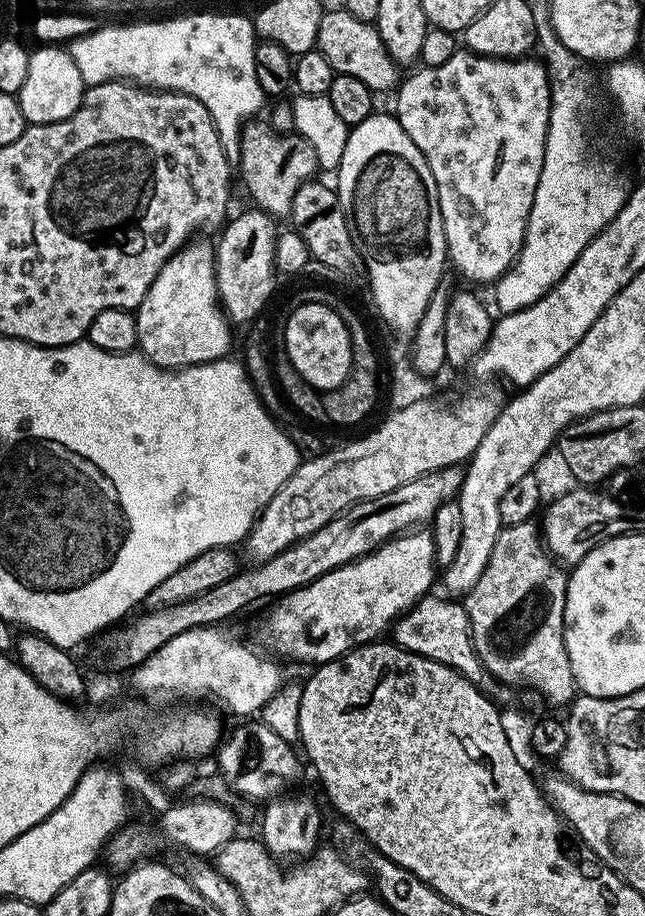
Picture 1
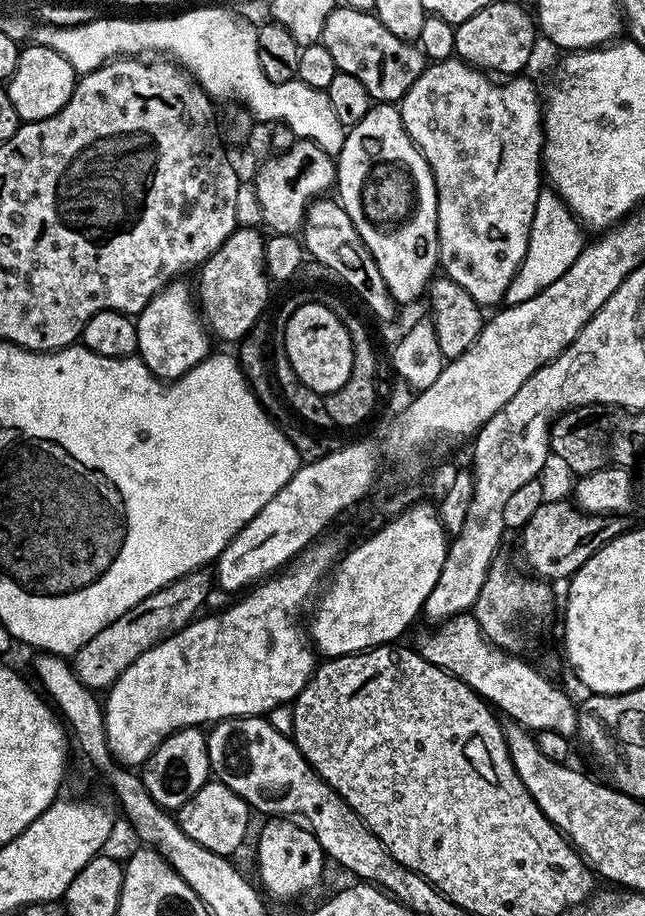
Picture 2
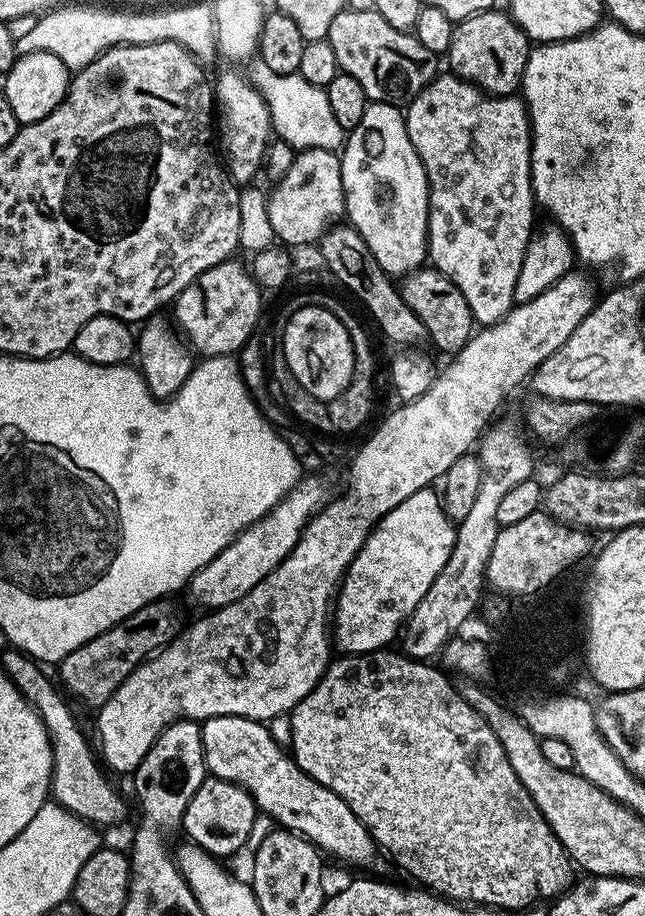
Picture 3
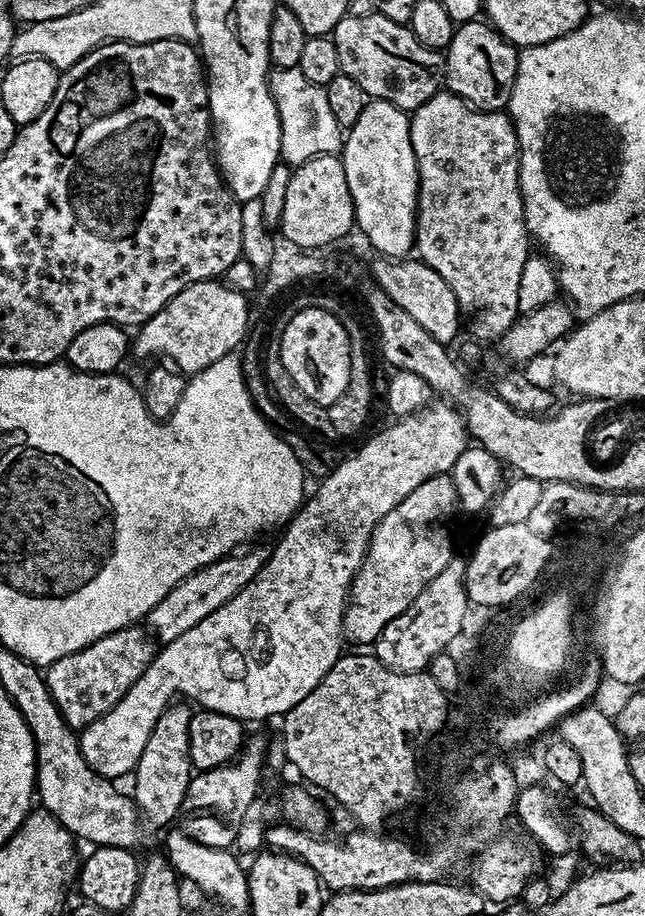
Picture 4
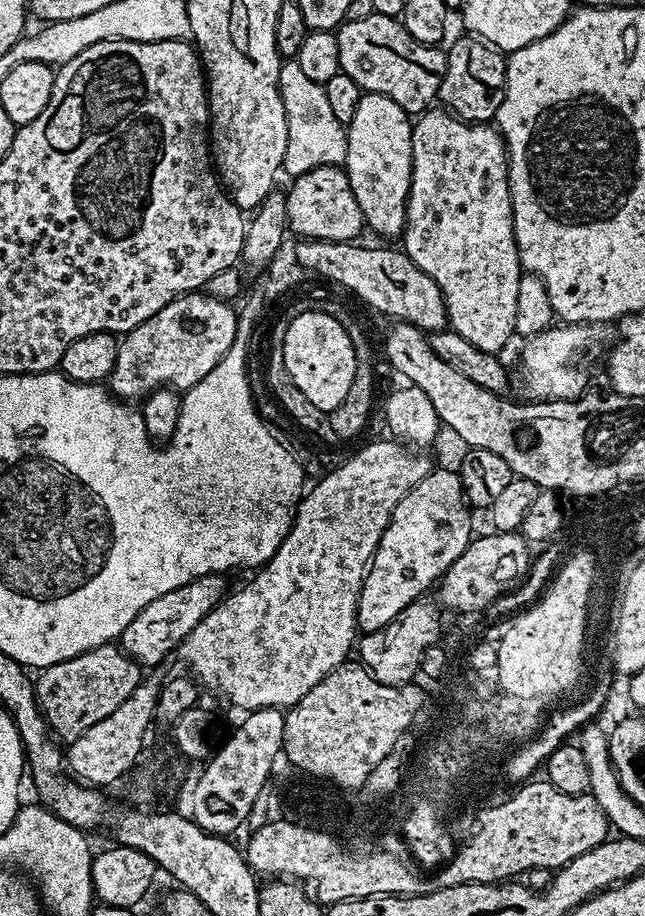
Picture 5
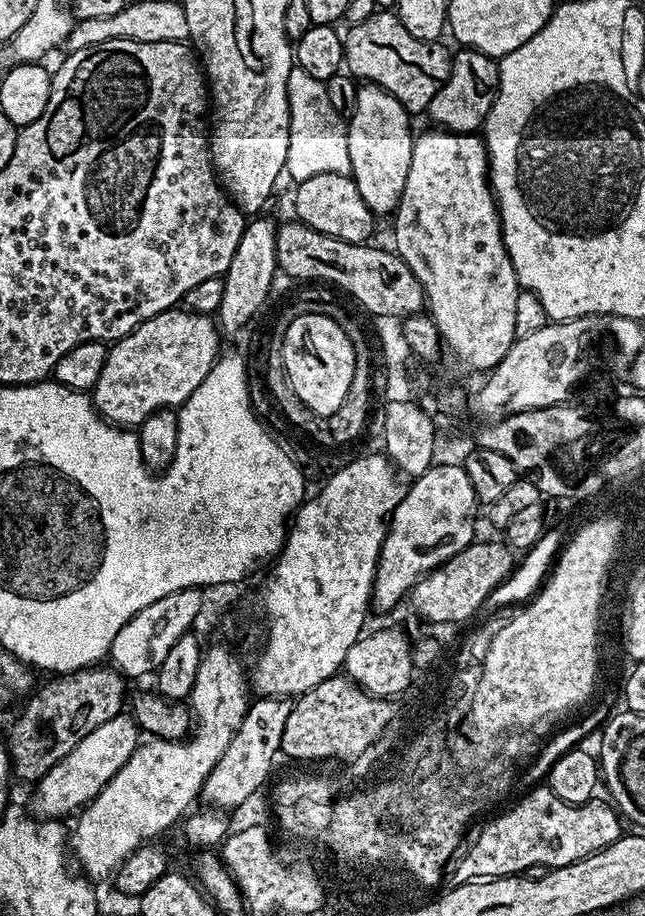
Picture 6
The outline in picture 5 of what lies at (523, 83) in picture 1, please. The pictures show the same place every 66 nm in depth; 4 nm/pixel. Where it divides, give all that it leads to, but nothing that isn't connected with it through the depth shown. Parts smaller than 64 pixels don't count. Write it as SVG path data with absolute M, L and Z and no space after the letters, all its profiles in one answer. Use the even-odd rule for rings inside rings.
M433 106L427 112L421 112L415 117L412 126L412 181L408 191L408 209L406 210L406 222L402 233L402 251L434 282L438 282L438 290L442 290L446 310L448 311L448 324L451 331L462 334L466 342L478 346L478 350L486 350L497 354L503 353L503 348L507 346L508 339L513 339L516 331L514 314L518 310L518 282L522 275L520 266L520 255L516 245L516 235L514 234L514 218L512 217L512 199L510 198L510 186L508 185L508 146L504 142L504 137L500 134L500 129L488 122L469 122L460 119L451 111L440 106Z

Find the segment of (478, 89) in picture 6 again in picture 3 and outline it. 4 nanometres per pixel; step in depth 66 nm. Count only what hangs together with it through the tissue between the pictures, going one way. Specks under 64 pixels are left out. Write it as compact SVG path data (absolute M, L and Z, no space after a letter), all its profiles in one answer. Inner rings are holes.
M496 11L479 12L470 18L459 21L453 27L446 59L448 59L449 66L452 67L449 69L460 79L470 81L474 87L481 88L490 96L510 96L521 87L530 51L530 41L528 35L512 21L511 15L507 11Z

